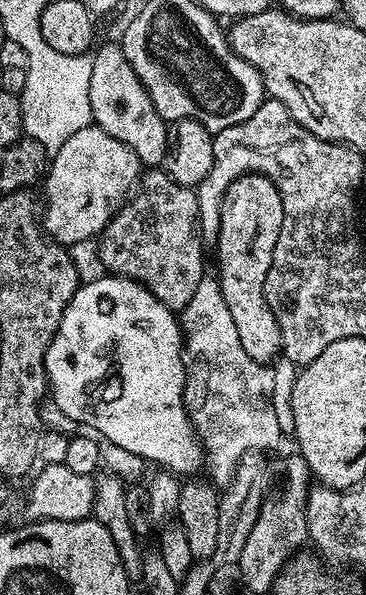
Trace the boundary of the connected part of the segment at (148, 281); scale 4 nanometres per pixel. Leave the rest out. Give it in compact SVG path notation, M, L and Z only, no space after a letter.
M151 170L142 177L141 187L116 212L115 217L108 222L98 237L99 256L108 273L113 276L123 276L126 280L136 280L145 286L157 299L171 309L182 313L189 300L197 291L197 282L205 275L203 268L203 251L205 245L199 237L199 214L197 198L192 189L173 182L173 178L163 170Z

